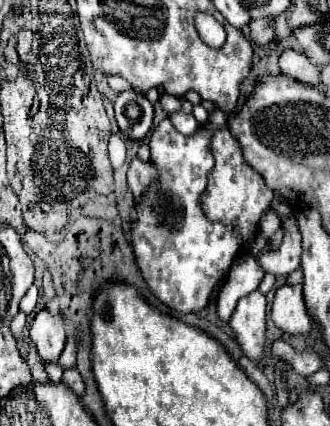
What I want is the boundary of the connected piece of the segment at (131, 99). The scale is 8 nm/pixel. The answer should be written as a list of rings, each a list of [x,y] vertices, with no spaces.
[[[122,91],[114,103],[116,123],[120,131],[130,139],[144,139],[152,129],[154,107],[146,99],[146,95],[136,91]]]

